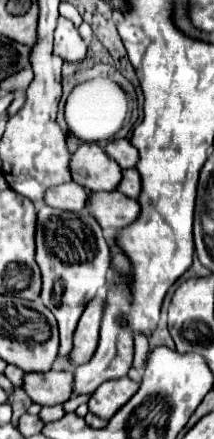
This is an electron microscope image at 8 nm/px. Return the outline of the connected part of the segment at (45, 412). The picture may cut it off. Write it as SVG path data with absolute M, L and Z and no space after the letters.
M62 405L42 407L42 409L40 409L40 413L38 413L38 417L42 417L42 419L44 419L44 423L48 423L48 421L54 421L54 419L60 419L62 415L64 415L64 409L62 409Z

